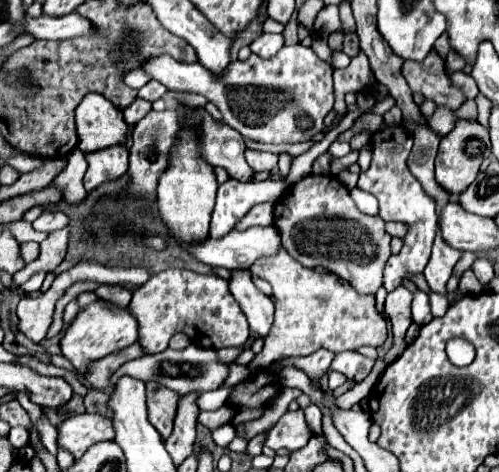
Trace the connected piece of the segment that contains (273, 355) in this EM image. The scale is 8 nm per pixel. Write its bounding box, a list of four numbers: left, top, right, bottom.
[249,250,387,374]

